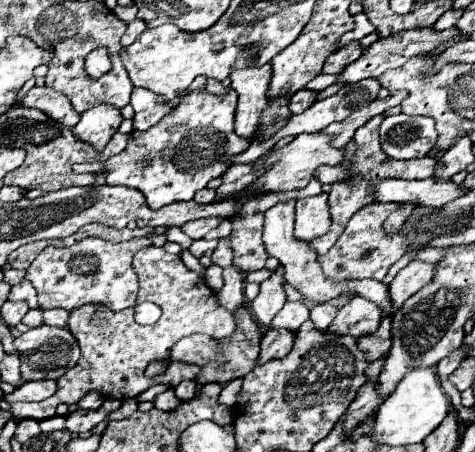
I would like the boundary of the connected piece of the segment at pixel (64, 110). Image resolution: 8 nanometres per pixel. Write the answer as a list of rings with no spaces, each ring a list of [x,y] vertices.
[[[33,87],[21,101],[19,107],[29,107],[29,109],[39,109],[43,111],[49,119],[65,125],[65,127],[75,127],[79,121],[79,113],[73,111],[69,99],[61,95],[59,91],[53,91],[49,87]]]

